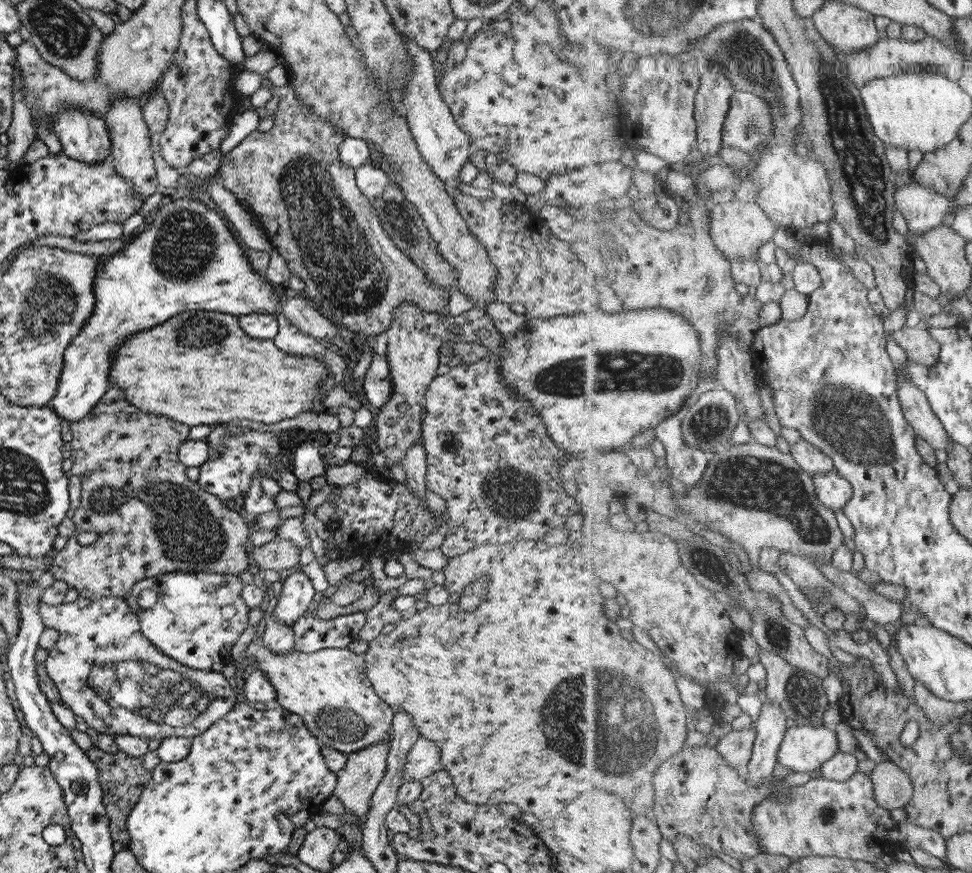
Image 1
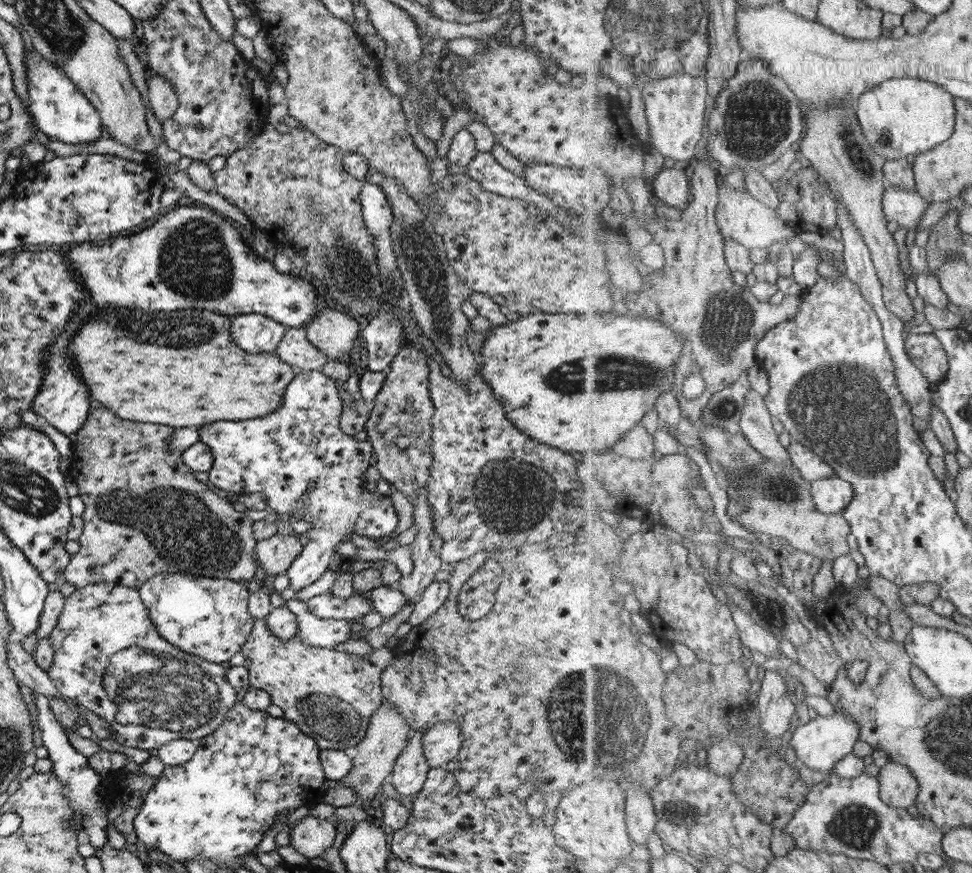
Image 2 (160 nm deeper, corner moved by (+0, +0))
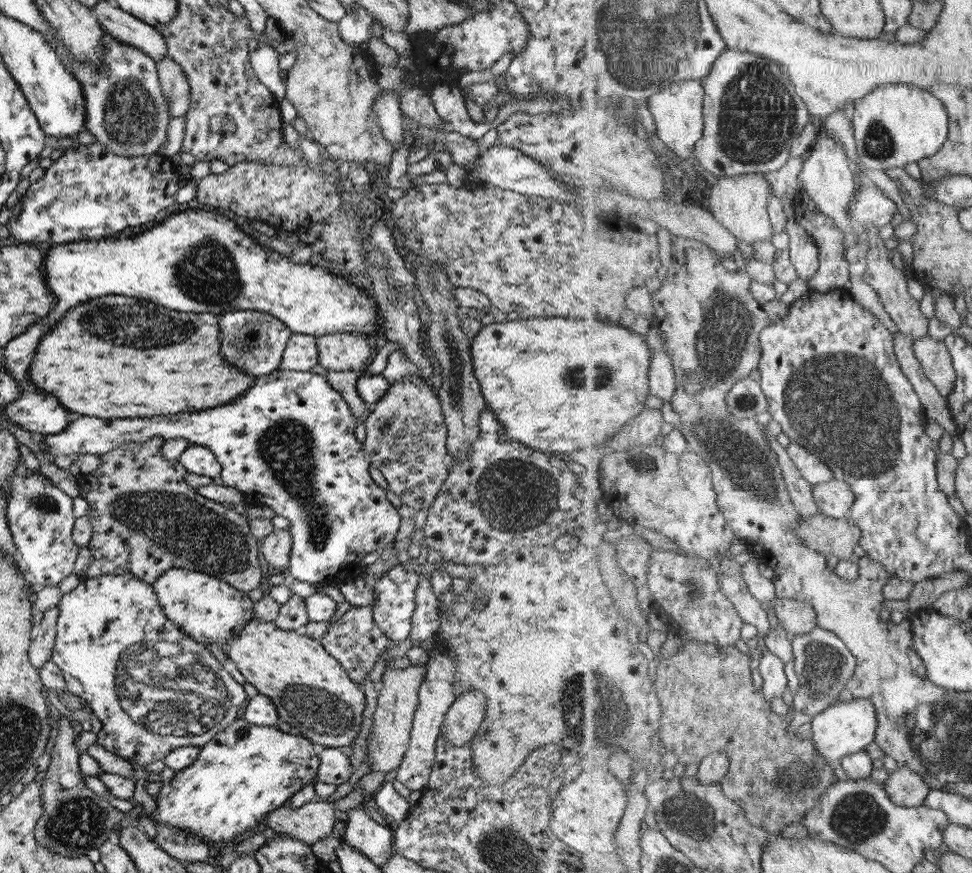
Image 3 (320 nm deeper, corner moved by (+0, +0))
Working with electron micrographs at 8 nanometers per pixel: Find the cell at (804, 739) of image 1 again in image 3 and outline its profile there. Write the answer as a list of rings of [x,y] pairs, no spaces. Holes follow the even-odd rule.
[[[869,699],[839,701],[812,719],[812,738],[816,749],[826,758],[842,760],[844,756],[864,751],[875,741],[877,733],[877,707]]]

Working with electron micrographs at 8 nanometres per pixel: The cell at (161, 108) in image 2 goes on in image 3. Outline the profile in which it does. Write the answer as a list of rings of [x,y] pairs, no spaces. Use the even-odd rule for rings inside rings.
[[[165,56],[156,61],[156,71],[169,116],[181,117],[187,113],[190,103],[190,88],[181,67]]]

